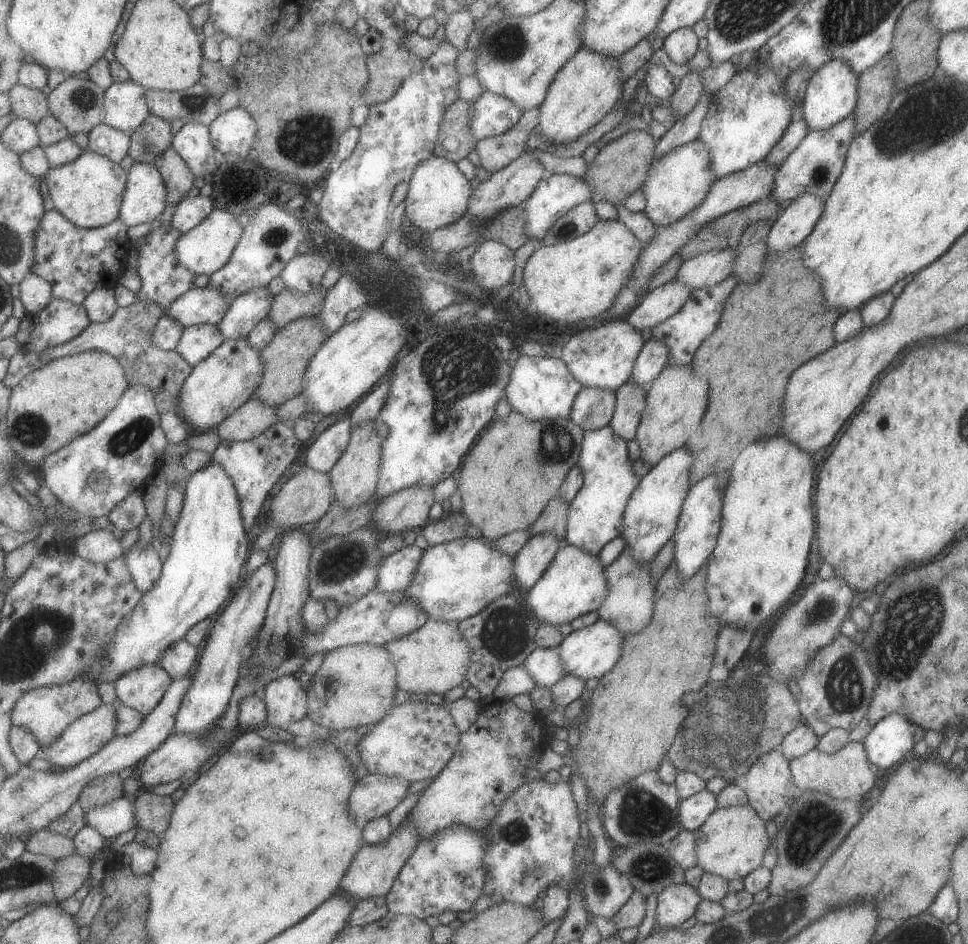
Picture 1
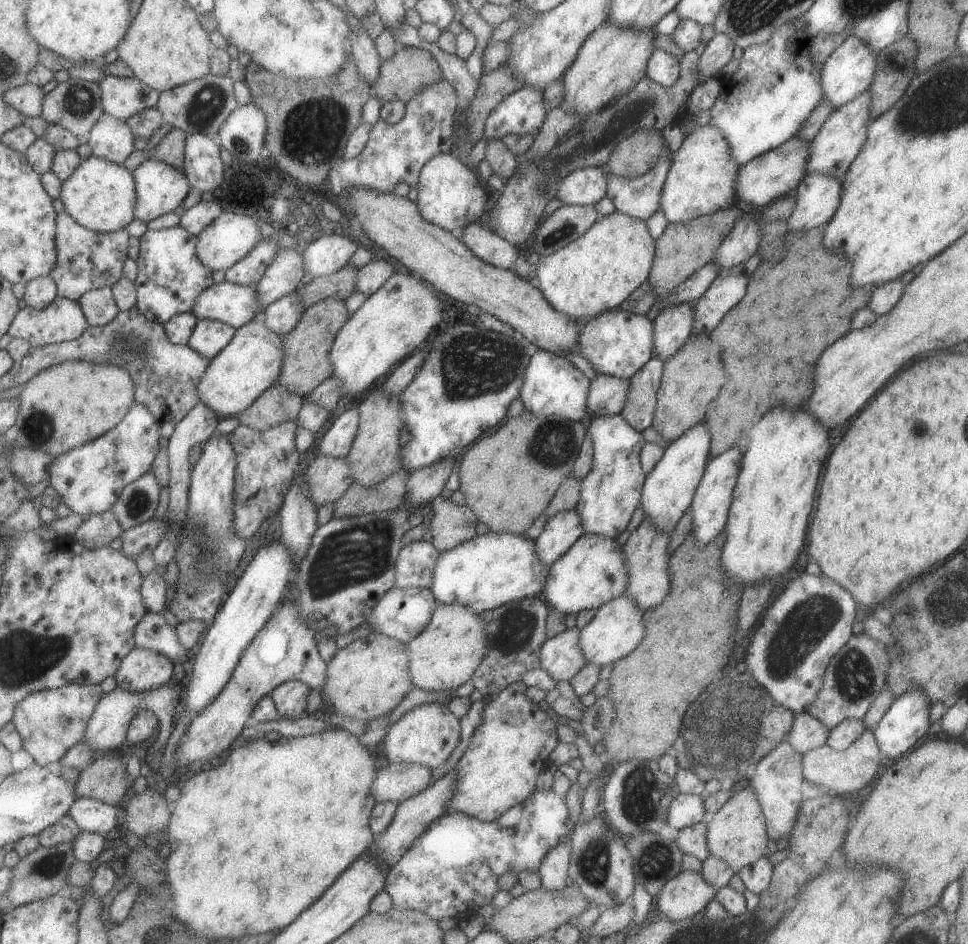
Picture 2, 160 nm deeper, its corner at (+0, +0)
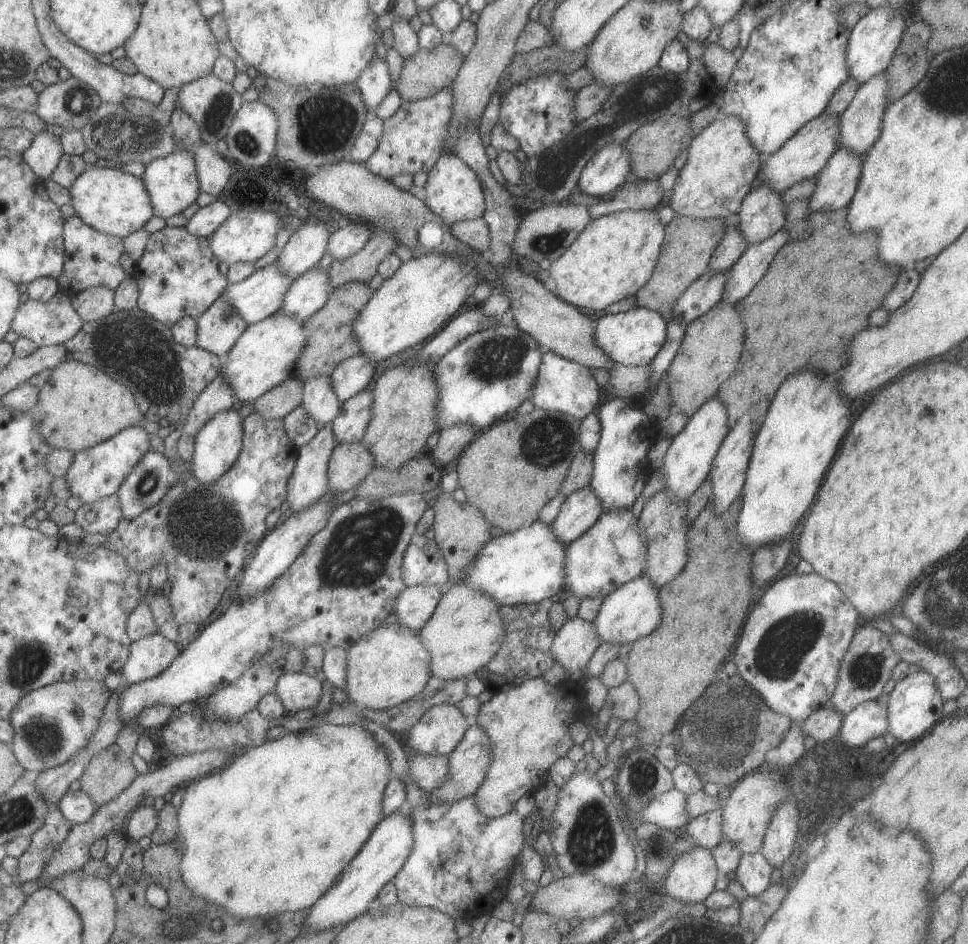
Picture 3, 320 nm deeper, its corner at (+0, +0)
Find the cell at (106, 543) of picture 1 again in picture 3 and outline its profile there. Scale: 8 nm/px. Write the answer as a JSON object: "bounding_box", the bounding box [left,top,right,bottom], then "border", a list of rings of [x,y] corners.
{"bounding_box":[75,493,123,536],"border":[[[115,493],[92,503],[84,503],[76,511],[75,523],[89,534],[108,536],[120,525],[123,517],[121,497]]]}

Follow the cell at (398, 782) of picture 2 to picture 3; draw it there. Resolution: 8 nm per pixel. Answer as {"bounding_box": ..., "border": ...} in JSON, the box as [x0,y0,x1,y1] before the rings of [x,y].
{"bounding_box":[409,753,450,791],"border":[[[417,753],[409,764],[415,782],[426,791],[434,791],[450,777],[448,755]]]}

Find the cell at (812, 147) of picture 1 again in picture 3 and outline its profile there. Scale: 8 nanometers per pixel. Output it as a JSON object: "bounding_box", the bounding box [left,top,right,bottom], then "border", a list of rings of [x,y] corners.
{"bounding_box":[838,71,888,154],"border":[[[881,71],[862,82],[856,90],[855,96],[846,106],[846,109],[838,116],[839,134],[838,148],[849,149],[852,153],[865,154],[879,138],[882,118],[888,102],[886,88],[888,87],[888,72]]]}

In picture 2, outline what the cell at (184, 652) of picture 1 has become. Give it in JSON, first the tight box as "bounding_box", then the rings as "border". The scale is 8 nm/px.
{"bounding_box":[135,610,187,662],"border":[[[148,610],[135,629],[135,638],[137,646],[156,650],[173,662],[185,662],[187,659],[187,649],[181,644],[176,628],[167,624],[163,613],[151,613]]]}

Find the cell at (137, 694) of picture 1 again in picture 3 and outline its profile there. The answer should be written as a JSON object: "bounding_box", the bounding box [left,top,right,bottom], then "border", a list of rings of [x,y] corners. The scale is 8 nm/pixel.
{"bounding_box":[121,633,181,684],"border":[[[161,633],[134,641],[132,653],[121,672],[122,678],[130,684],[137,684],[158,677],[181,652],[181,645]]]}

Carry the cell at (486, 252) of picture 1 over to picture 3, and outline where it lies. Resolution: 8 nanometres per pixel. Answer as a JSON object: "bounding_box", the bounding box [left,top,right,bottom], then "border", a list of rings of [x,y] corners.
{"bounding_box":[448,216,491,255],"border":[[[482,216],[476,219],[467,219],[454,222],[448,226],[450,233],[462,243],[465,243],[473,251],[482,255],[487,254],[491,246],[490,231],[486,219]]]}

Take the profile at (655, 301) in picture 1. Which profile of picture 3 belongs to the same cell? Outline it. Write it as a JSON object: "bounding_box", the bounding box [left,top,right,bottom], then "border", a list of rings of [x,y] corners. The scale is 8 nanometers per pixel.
{"bounding_box":[707,224,748,271],"border":[[[733,224],[727,225],[711,253],[707,269],[714,271],[730,269],[747,247],[748,242],[744,241],[740,228]]]}

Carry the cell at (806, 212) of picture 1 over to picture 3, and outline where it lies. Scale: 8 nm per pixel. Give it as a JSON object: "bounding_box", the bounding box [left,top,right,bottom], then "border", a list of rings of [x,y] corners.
{"bounding_box":[810,147,864,211],"border":[[[839,147],[815,176],[816,185],[810,196],[811,211],[834,211],[848,205],[855,192],[864,155]]]}

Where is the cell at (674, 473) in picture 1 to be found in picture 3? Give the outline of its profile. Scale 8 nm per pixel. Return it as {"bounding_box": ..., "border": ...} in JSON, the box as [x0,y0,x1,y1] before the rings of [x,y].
{"bounding_box":[662,396,729,501],"border":[[[715,396],[708,398],[688,418],[682,430],[671,438],[662,467],[664,487],[672,494],[673,500],[685,501],[701,481],[709,476],[713,457],[729,430],[725,408]]]}

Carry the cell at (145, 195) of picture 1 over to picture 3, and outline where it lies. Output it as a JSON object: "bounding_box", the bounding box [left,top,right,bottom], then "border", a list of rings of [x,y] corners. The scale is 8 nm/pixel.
{"bounding_box":[142,149,202,219],"border":[[[181,149],[169,156],[151,161],[145,166],[142,178],[150,192],[156,216],[163,219],[185,212],[191,204],[197,202],[202,191],[195,155],[187,149]]]}

